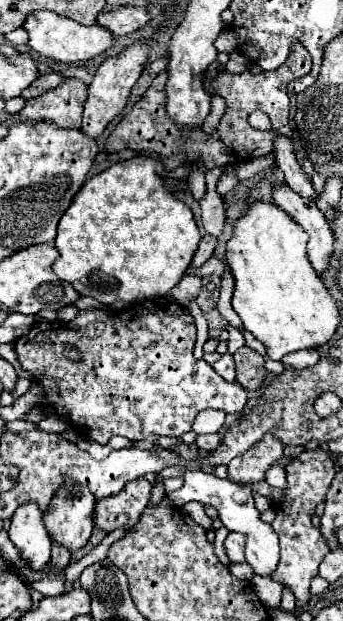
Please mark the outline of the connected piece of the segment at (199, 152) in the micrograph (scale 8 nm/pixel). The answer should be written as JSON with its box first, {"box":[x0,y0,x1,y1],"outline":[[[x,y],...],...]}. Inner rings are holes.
{"box":[105,41,311,171],"outline":[[[295,41],[289,57],[285,59],[285,63],[281,67],[277,67],[275,71],[263,71],[263,73],[241,73],[241,75],[233,75],[233,73],[221,73],[215,81],[207,81],[205,79],[205,87],[209,93],[219,93],[221,97],[225,97],[227,101],[227,109],[225,115],[221,117],[219,129],[205,137],[205,133],[201,129],[191,131],[191,137],[183,137],[179,133],[179,127],[173,125],[173,121],[167,117],[165,113],[165,81],[167,81],[167,73],[161,71],[151,87],[147,89],[147,93],[131,107],[131,111],[119,121],[119,125],[113,129],[113,133],[107,137],[105,141],[105,149],[107,153],[115,153],[121,149],[137,149],[137,151],[151,151],[159,157],[159,161],[165,165],[167,171],[177,169],[181,163],[193,163],[195,159],[203,159],[207,169],[213,167],[223,167],[223,165],[235,165],[235,163],[243,163],[255,157],[263,157],[267,153],[271,153],[271,141],[275,137],[277,131],[281,131],[283,135],[291,135],[287,117],[289,117],[289,95],[287,95],[287,83],[291,79],[303,77],[307,75],[311,69],[311,55],[307,53],[307,49]],[[261,109],[263,113],[269,115],[271,123],[273,123],[273,131],[257,131],[249,125],[247,117],[251,111]]]}

